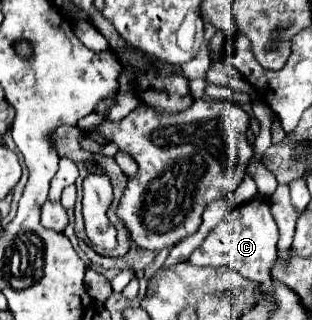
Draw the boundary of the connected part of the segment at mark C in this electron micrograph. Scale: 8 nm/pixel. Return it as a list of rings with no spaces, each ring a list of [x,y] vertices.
[[[264,198],[250,200],[246,204],[236,206],[230,214],[226,214],[224,220],[210,230],[202,246],[190,254],[188,262],[196,266],[212,266],[212,268],[230,266],[230,270],[236,270],[248,280],[260,284],[272,282],[272,266],[276,264],[278,258],[278,248],[276,248],[278,236],[280,234],[270,210],[270,202]]]

